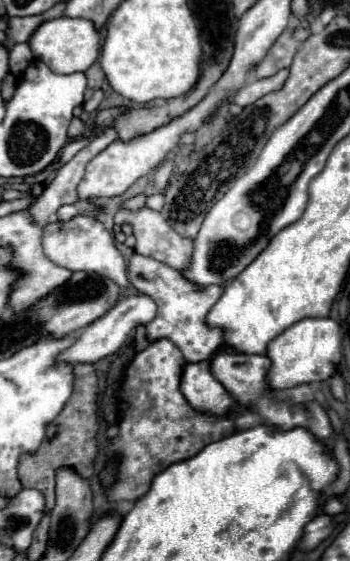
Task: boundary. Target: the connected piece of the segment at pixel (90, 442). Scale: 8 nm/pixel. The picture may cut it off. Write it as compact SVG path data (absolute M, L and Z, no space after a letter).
M74 365L74 393L64 405L62 413L48 425L46 439L32 455L22 455L18 477L26 489L38 489L46 499L46 509L54 507L54 471L58 467L72 467L82 477L92 477L94 457L98 453L98 377L94 365Z

